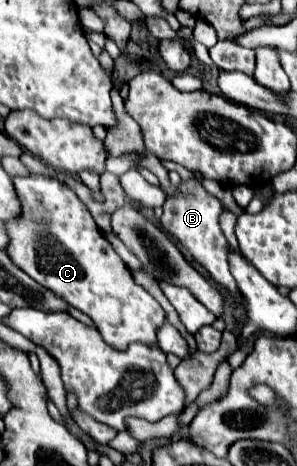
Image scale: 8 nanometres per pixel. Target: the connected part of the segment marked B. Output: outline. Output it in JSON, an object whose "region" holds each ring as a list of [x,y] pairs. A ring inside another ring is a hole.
{"region":[[[182,180],[182,184],[178,188],[180,188],[180,194],[174,198],[166,198],[166,202],[164,202],[164,214],[160,218],[164,230],[168,230],[172,236],[176,236],[186,246],[186,250],[192,254],[192,258],[208,270],[208,274],[212,276],[212,280],[216,284],[224,286],[236,300],[240,300],[242,296],[228,270],[228,242],[218,224],[218,216],[224,210],[224,206],[220,204],[218,198],[210,196],[194,180],[188,180],[188,182]]]}

